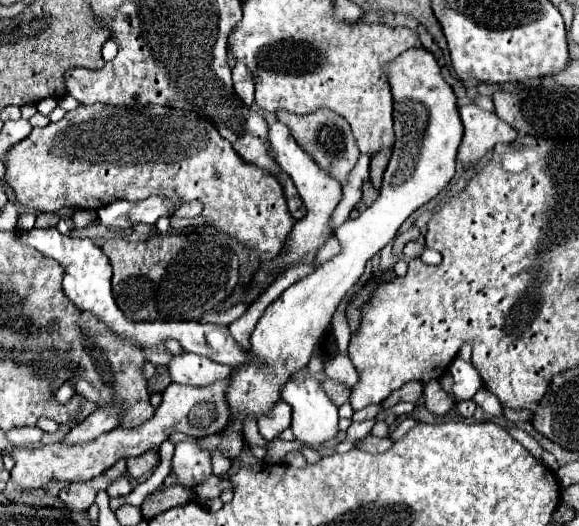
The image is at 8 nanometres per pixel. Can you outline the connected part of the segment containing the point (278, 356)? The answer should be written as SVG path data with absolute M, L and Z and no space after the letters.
M415 48L415 50L407 50L403 52L397 60L393 60L391 64L387 64L387 74L389 74L389 84L391 84L391 92L393 92L393 120L395 120L395 146L393 146L393 156L389 160L389 166L385 170L383 176L383 186L379 190L379 198L365 208L355 220L345 220L333 234L341 244L341 252L337 256L333 256L331 260L327 260L325 264L317 266L317 270L305 278L301 278L299 282L295 282L293 286L289 286L273 304L269 304L269 308L265 310L265 314L259 318L253 334L251 334L251 348L249 354L253 354L253 358L261 364L257 370L255 366L243 366L243 368L235 368L233 376L231 376L231 384L227 388L227 400L231 404L233 410L233 424L227 426L221 434L215 436L205 436L203 440L199 440L199 444L207 450L221 450L227 458L235 458L239 456L241 448L243 448L243 436L241 436L241 428L243 428L243 420L247 414L253 416L261 416L263 412L271 410L275 406L275 402L279 402L279 388L283 386L283 382L287 382L289 376L293 376L297 370L301 370L303 366L307 366L317 340L321 338L321 334L325 332L325 328L331 322L331 316L335 312L335 308L339 306L339 302L343 300L343 296L357 284L357 280L361 278L367 260L371 260L383 246L387 246L389 242L393 242L393 238L397 236L401 224L423 204L427 204L429 200L433 200L453 178L455 174L455 154L457 148L461 144L463 138L463 126L459 120L459 112L457 112L457 98L451 90L451 86L443 80L441 70L437 66L437 60L433 58L431 52L427 52L425 48Z

